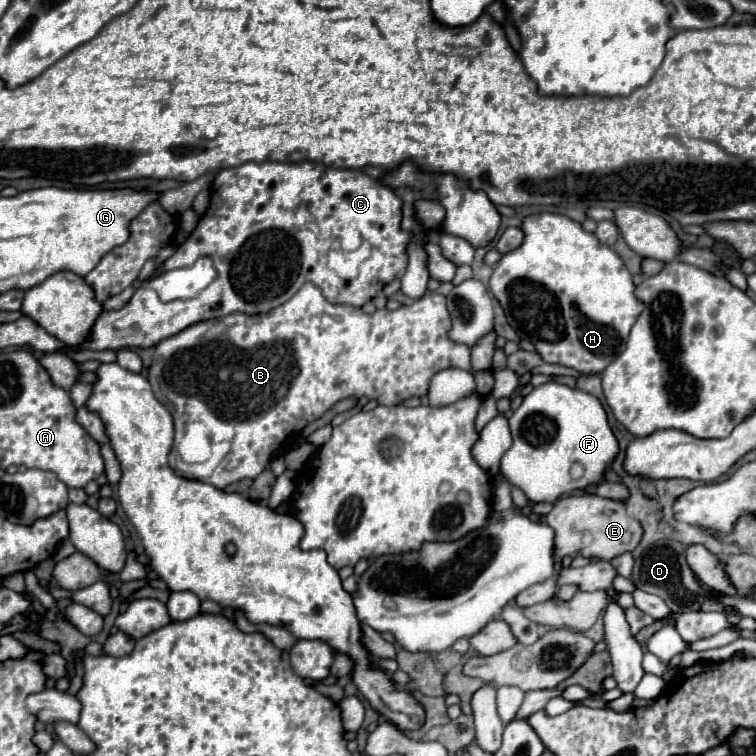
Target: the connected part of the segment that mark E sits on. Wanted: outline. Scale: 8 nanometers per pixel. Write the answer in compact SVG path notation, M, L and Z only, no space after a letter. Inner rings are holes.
M570 495L562 497L552 511L546 515L546 523L554 529L554 555L558 559L562 557L574 557L574 555L584 555L584 557L596 557L596 559L614 559L622 553L632 553L640 539L642 539L642 525L626 513L626 503L614 501L614 499L604 499L598 495ZM580 531L590 531L592 541L584 543Z

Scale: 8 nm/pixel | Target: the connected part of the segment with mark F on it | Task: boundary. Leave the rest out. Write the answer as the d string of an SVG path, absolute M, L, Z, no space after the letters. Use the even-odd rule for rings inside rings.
M556 381L544 383L532 389L532 393L524 397L522 405L510 417L510 431L514 443L502 455L500 473L504 471L504 477L510 481L510 485L522 489L528 501L532 503L556 503L566 493L602 483L606 467L610 467L610 463L616 459L620 451L618 439L608 425L608 417L600 401L590 393L584 393L580 389L570 389L568 385ZM576 469L580 469L582 475L572 475Z

